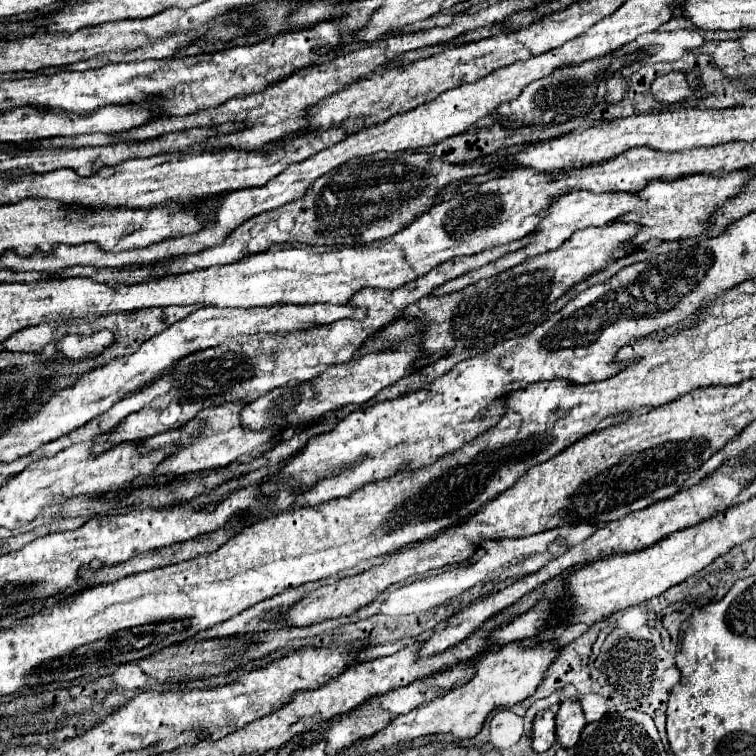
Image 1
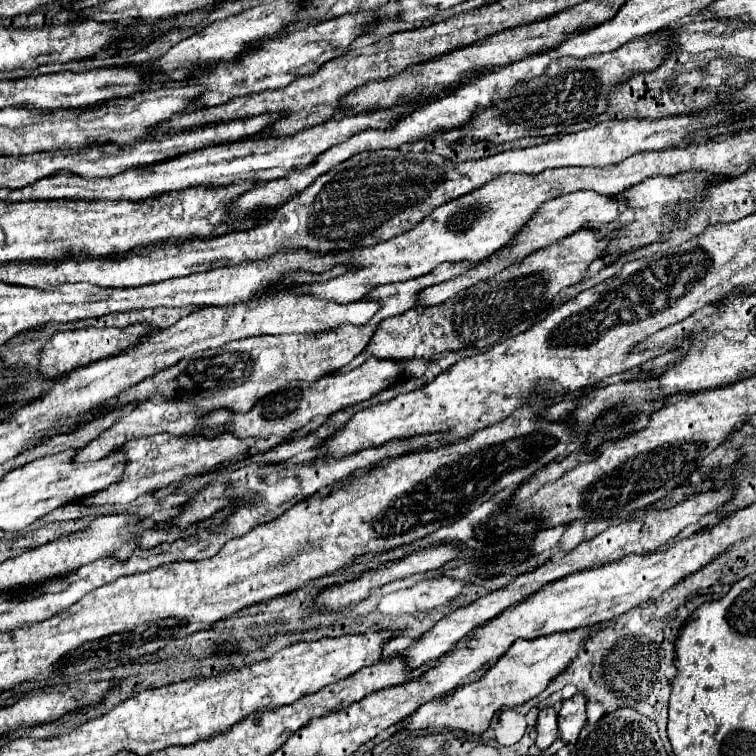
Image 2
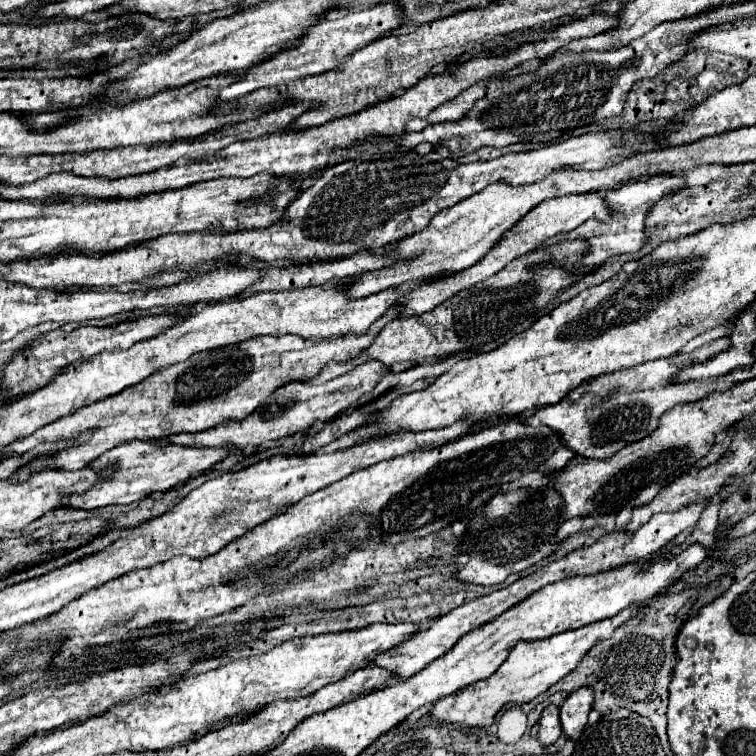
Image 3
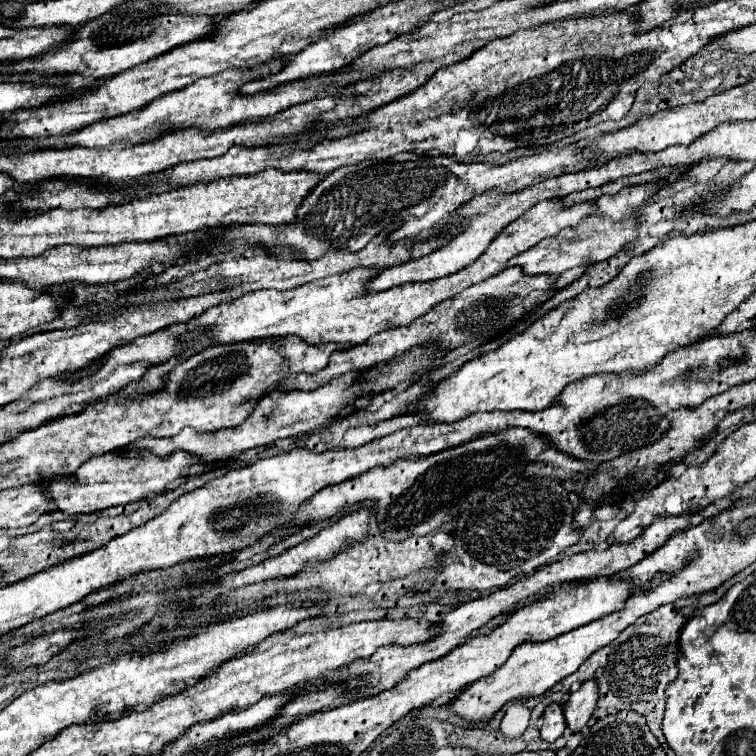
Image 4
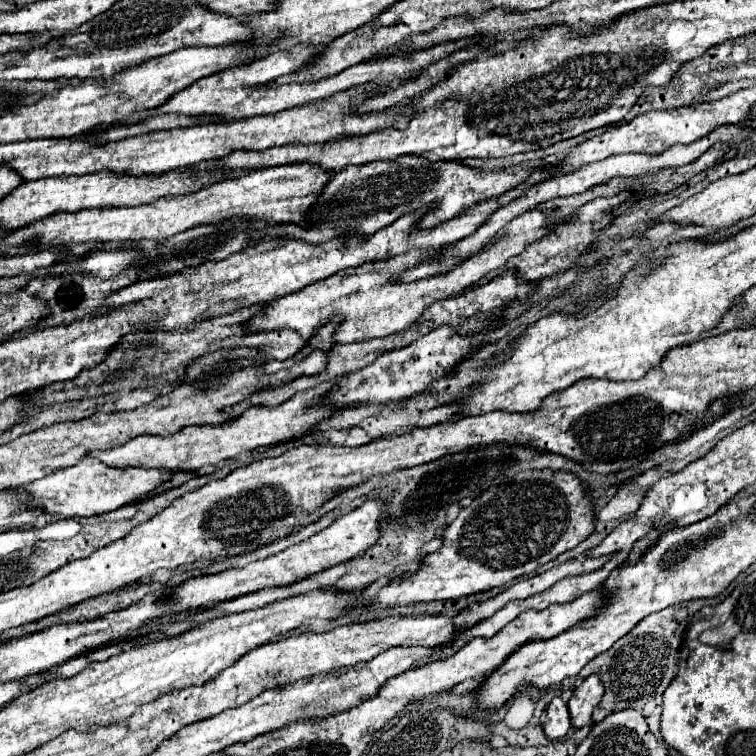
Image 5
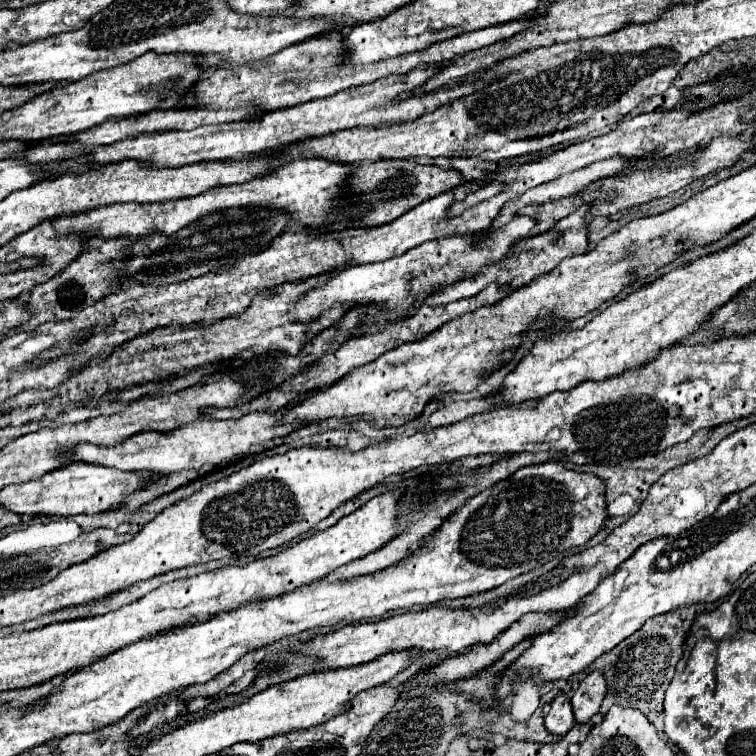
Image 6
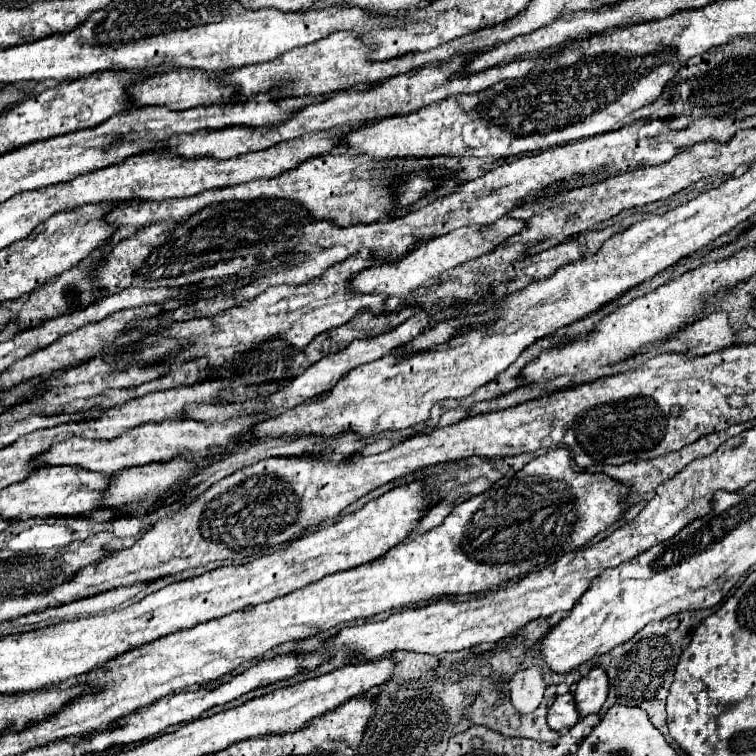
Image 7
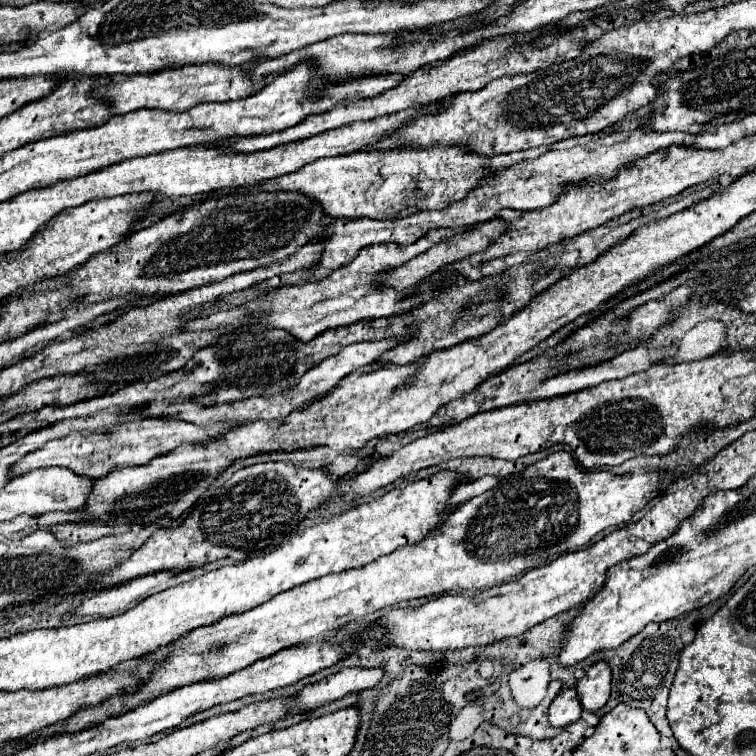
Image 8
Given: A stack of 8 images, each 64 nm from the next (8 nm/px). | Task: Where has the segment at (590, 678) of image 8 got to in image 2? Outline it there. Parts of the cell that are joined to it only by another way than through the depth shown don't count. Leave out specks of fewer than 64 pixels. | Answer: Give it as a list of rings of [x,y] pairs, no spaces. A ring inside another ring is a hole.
[[[576,694],[570,700],[562,702],[562,708],[558,712],[558,730],[560,738],[566,744],[574,744],[578,740],[578,734],[586,724],[584,708],[586,708],[586,698],[582,694]]]

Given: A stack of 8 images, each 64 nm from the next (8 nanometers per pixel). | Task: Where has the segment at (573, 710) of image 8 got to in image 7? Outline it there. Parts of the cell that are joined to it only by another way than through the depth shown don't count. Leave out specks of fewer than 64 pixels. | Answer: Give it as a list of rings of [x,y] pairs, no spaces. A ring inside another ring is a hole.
[[[570,692],[556,696],[554,704],[548,708],[548,726],[556,732],[566,732],[578,720],[580,720],[580,716],[578,716],[576,704],[574,704],[574,696]]]

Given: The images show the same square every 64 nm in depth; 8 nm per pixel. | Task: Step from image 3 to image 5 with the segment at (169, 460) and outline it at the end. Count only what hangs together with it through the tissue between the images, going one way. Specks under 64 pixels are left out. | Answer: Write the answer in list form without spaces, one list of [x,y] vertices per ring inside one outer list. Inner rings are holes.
[[[86,458],[72,468],[58,470],[22,488],[34,496],[32,498],[34,504],[40,504],[50,514],[60,514],[64,518],[76,518],[76,516],[104,514],[124,504],[136,502],[138,498],[146,496],[146,492],[152,492],[160,484],[164,484],[172,474],[174,470],[166,470],[166,468],[162,470],[158,468],[114,468],[114,466],[102,464],[100,460]]]

